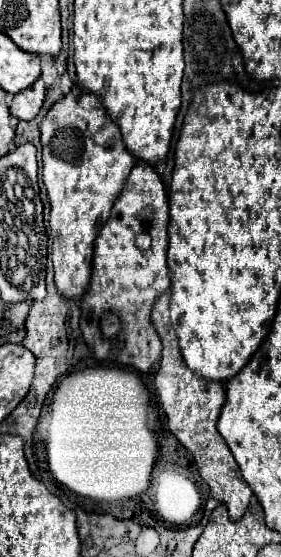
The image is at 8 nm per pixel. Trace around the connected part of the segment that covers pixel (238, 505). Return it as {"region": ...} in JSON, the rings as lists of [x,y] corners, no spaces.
{"region":[[[171,292],[161,294],[153,306],[153,312],[151,312],[151,322],[153,322],[157,334],[163,342],[163,358],[161,358],[159,370],[155,374],[155,388],[157,388],[159,400],[165,408],[165,414],[169,420],[167,422],[169,430],[179,438],[179,442],[185,448],[191,448],[193,458],[199,466],[199,474],[211,488],[211,496],[227,506],[231,520],[239,520],[247,512],[249,502],[253,498],[253,492],[251,492],[249,484],[243,480],[241,470],[239,470],[231,450],[227,448],[223,436],[217,430],[219,412],[227,400],[225,386],[197,378],[185,366],[183,356],[179,352],[179,346],[177,346],[177,334],[175,334],[171,320],[169,320],[169,300],[171,300]]]}

